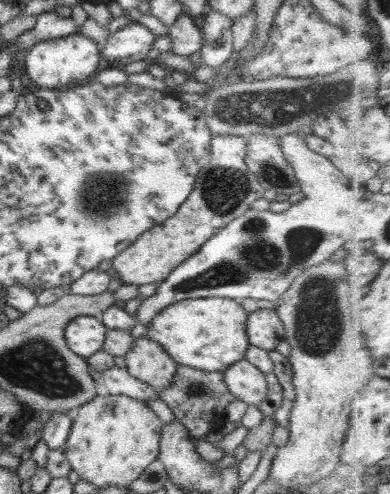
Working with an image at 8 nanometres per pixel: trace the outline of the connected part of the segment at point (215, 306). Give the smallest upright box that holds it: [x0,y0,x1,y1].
[145,297,250,373]

